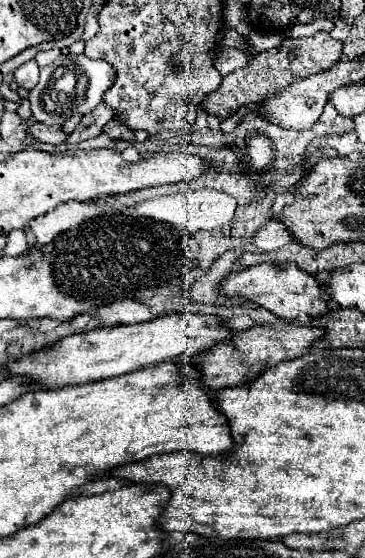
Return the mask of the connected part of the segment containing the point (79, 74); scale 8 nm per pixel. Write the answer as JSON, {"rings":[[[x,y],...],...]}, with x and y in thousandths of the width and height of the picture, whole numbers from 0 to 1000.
{"rings":[[[164,99],[142,116],[110,124],[110,145],[82,163],[77,177],[88,188],[88,213],[148,224],[175,220],[203,203],[236,206],[279,181],[285,167],[307,156],[307,145],[318,145],[307,116],[285,109],[252,109],[236,99]]]}

